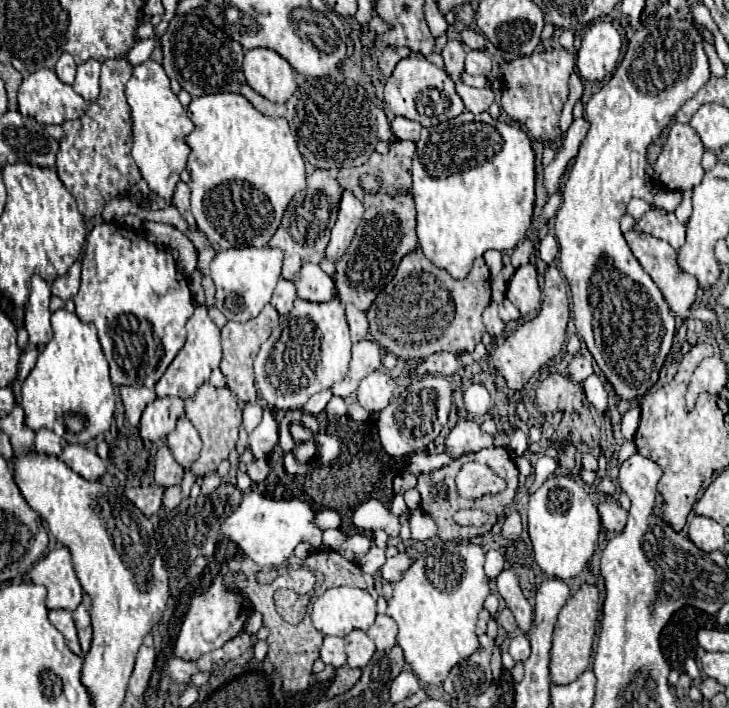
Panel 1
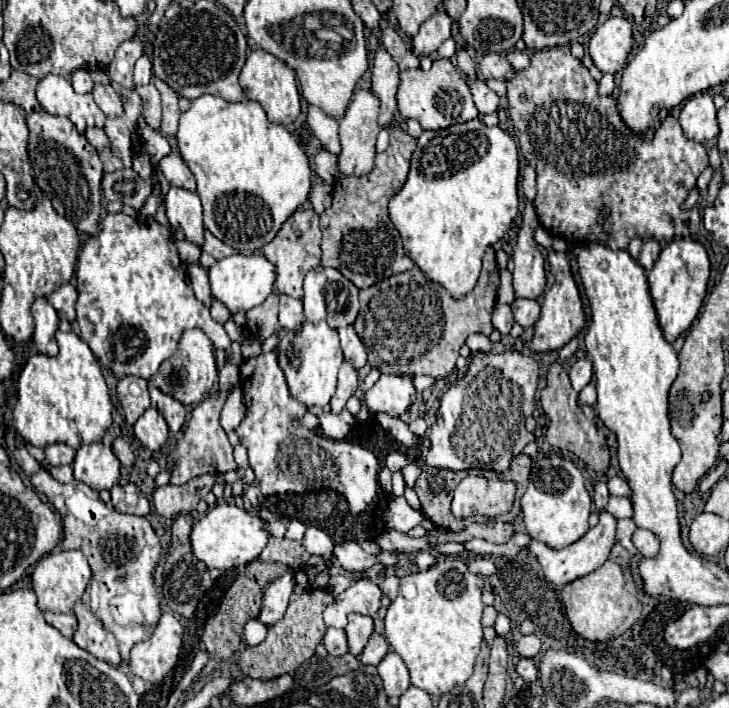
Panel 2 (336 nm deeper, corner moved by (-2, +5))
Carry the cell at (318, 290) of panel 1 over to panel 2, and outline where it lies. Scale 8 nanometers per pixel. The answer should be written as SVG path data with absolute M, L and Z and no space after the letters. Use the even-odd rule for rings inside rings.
M318 267L306 273L304 279L304 315L306 321L310 323L318 323L318 321L326 321L332 329L340 329L346 325L352 325L356 321L358 315L358 287L348 281L338 269L330 269L330 267Z

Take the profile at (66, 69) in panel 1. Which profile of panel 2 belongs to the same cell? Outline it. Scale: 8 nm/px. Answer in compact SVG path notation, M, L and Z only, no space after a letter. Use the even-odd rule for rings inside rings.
M76 69L72 75L72 87L76 93L90 93L94 87L94 81L86 69Z

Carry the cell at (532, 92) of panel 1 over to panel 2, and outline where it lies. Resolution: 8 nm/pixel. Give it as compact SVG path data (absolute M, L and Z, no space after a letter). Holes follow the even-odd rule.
M570 47L537 51L530 59L530 67L516 71L516 77L506 81L506 87L514 135L522 155L538 173L534 205L540 225L552 237L562 237L570 245L594 241L614 251L626 249L636 237L656 241L692 237L700 225L700 211L698 207L686 211L682 203L696 185L698 175L708 167L704 145L686 139L680 123L672 115L664 117L652 139L640 137L630 127L622 125L624 121L618 113L616 99L612 95L598 95L598 83L590 77L582 61L570 53ZM602 209L608 211L606 217L602 217Z

